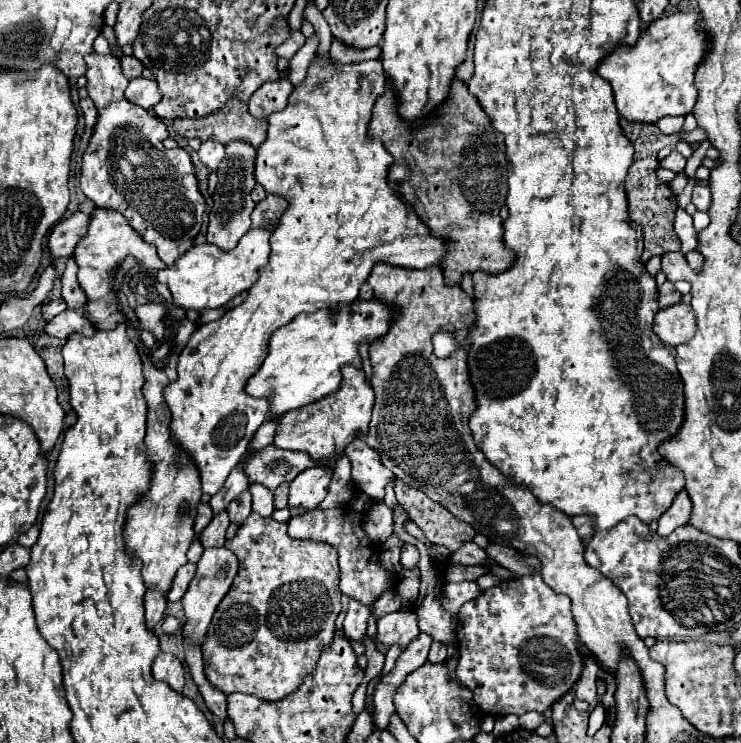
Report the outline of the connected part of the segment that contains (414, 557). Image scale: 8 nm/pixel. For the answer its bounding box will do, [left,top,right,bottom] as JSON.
[401,544,419,570]

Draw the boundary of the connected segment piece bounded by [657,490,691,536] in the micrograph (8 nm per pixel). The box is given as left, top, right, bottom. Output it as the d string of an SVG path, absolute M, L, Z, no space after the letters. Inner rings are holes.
M681 490L681 494L677 494L677 498L675 498L673 504L669 506L669 510L665 510L665 514L659 518L657 534L667 536L667 534L671 534L675 528L687 524L687 522L689 522L689 514L691 514L691 500L689 500L687 492Z

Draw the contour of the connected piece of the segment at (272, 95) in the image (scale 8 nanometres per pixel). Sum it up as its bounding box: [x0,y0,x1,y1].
[249,78,291,118]

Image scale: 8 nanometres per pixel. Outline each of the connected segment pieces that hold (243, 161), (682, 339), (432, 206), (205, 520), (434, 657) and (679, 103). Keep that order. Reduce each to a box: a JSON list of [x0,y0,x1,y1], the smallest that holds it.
[[207,142,257,250],[653,304,695,346],[369,78,515,286],[195,504,213,534],[429,642,447,662],[597,12,707,124]]

